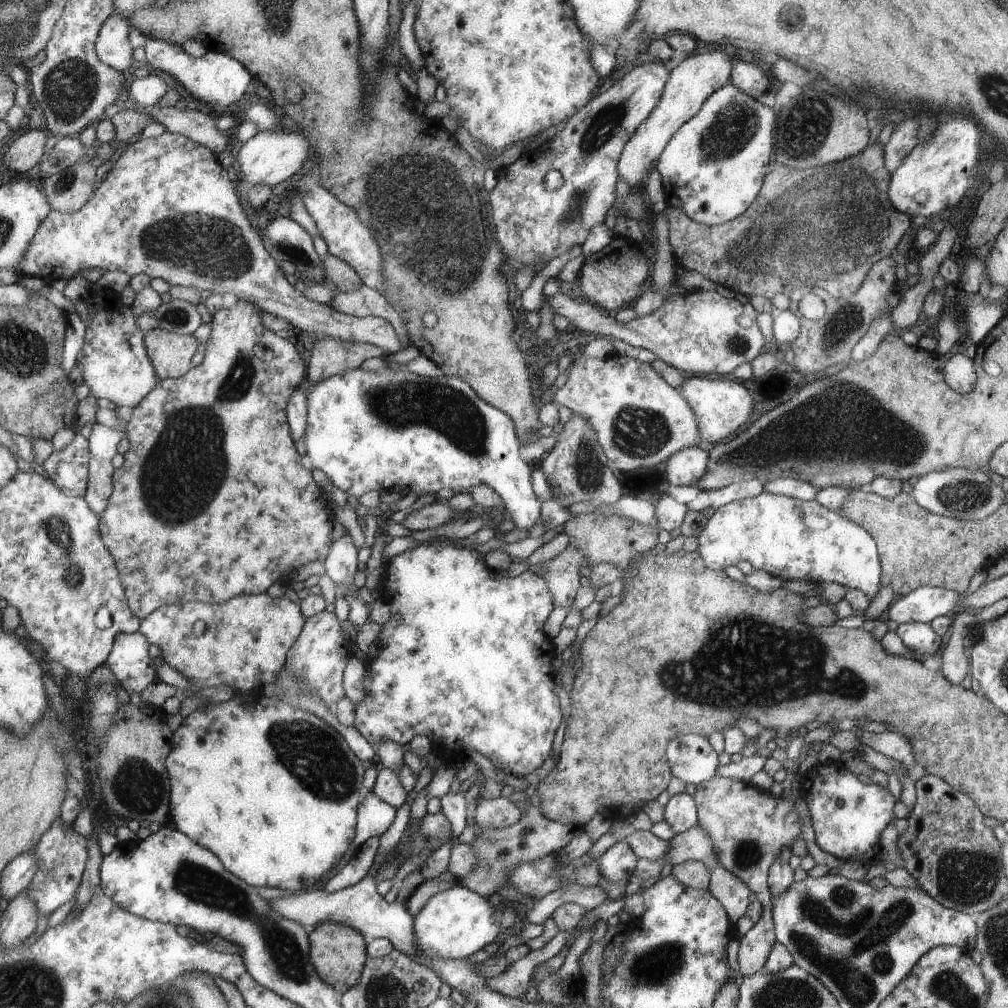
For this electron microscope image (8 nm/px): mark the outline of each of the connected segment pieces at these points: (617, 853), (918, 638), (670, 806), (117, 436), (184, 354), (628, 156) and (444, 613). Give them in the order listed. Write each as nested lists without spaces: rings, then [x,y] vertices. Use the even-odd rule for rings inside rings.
[[[624,840],[617,841],[598,857],[600,875],[613,882],[626,880],[634,872],[637,859]]]
[[[899,623],[894,631],[901,642],[919,659],[933,656],[939,650],[940,636],[929,623]]]
[[[685,791],[669,797],[664,805],[662,819],[675,835],[693,827],[696,824],[696,804],[693,797]]]
[[[99,422],[93,424],[89,437],[92,461],[88,489],[83,497],[99,516],[107,510],[110,503],[114,491],[114,474],[117,470],[113,459],[119,453],[120,440],[127,436],[125,427],[110,427]]]
[[[149,329],[144,335],[144,347],[158,378],[179,378],[189,370],[189,358],[199,342],[193,335],[178,335],[165,329]]]
[[[710,51],[685,57],[679,65],[671,70],[665,81],[660,102],[624,145],[624,150],[616,164],[619,180],[624,180],[631,189],[635,188],[635,184],[642,182],[642,178],[649,172],[649,168],[659,160],[661,151],[676,130],[699,112],[701,105],[708,100],[712,92],[728,83],[734,62],[735,60],[723,52]]]
[[[425,541],[411,549],[407,549],[388,559],[382,564],[383,582],[382,600],[389,604],[389,618],[380,627],[380,632],[371,643],[374,655],[366,661],[367,674],[364,676],[365,684],[369,690],[368,697],[365,697],[360,705],[355,706],[354,721],[355,727],[374,747],[381,741],[392,740],[397,744],[406,745],[415,734],[424,735],[431,743],[438,743],[440,748],[433,748],[431,752],[435,758],[443,761],[443,764],[453,766],[453,761],[462,761],[466,758],[467,750],[479,752],[494,766],[505,774],[512,774],[515,777],[523,777],[535,768],[543,764],[543,760],[551,752],[551,742],[553,742],[553,732],[561,722],[561,708],[559,708],[559,698],[551,690],[553,680],[551,680],[551,666],[549,660],[553,658],[553,646],[547,638],[541,626],[549,616],[552,606],[552,594],[548,591],[548,584],[541,576],[535,575],[532,571],[525,571],[517,576],[499,576],[499,571],[494,571],[485,565],[483,570],[483,560],[474,548],[456,545],[449,541]]]

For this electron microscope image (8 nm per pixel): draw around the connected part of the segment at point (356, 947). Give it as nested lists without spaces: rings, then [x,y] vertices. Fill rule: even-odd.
[[[319,921],[308,934],[309,954],[316,973],[331,986],[341,982],[352,987],[360,978],[361,966],[365,962],[365,938],[353,927],[333,921]]]

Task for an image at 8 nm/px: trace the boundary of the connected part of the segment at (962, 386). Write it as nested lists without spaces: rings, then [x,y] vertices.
[[[956,353],[944,362],[943,380],[956,393],[968,393],[976,383],[974,361],[963,354]]]

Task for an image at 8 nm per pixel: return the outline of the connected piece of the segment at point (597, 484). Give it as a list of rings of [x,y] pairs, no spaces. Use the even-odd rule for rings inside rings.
[[[572,413],[571,417],[563,425],[561,432],[553,434],[556,442],[552,448],[547,450],[540,458],[540,469],[544,474],[546,482],[552,489],[550,494],[556,497],[555,502],[561,507],[568,507],[575,503],[592,503],[593,505],[610,505],[622,496],[620,486],[613,470],[608,466],[608,460],[603,454],[602,446],[596,441],[595,431],[588,424],[588,421],[577,413]]]

